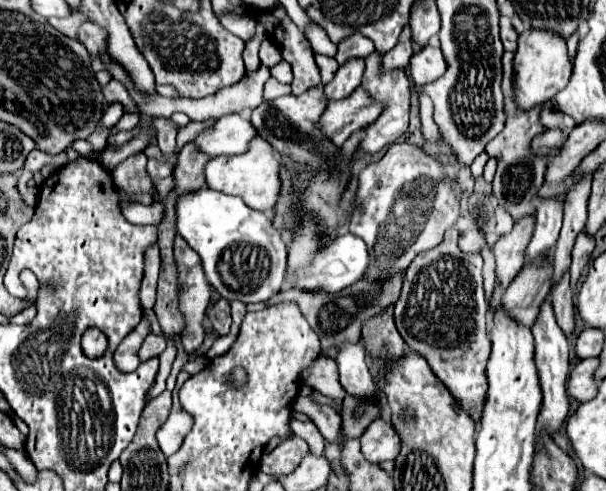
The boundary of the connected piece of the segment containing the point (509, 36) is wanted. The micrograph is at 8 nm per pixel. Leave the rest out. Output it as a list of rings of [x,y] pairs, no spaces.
[[[501,17],[501,41],[505,51],[515,51],[517,49],[517,31],[511,25],[509,17]]]

